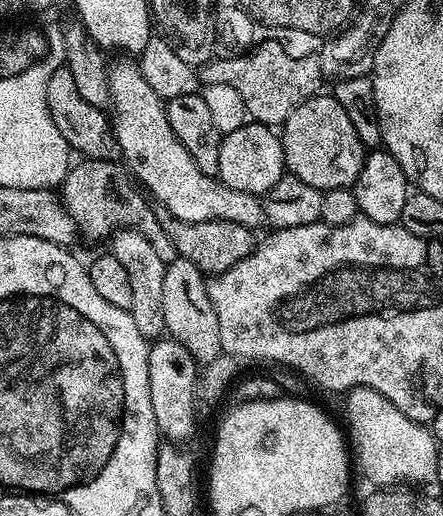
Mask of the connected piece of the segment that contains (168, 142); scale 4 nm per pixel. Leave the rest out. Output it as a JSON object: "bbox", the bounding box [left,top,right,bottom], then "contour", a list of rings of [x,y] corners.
{"bbox":[109,58,263,230],"contour":[[[118,58],[115,64],[113,61],[109,65],[109,107],[114,108],[112,127],[114,136],[120,142],[122,160],[132,176],[139,180],[137,183],[178,220],[227,220],[251,230],[263,227],[262,200],[252,194],[232,190],[221,180],[202,173],[200,166],[192,162],[192,154],[180,146],[180,138],[172,134],[172,126],[168,126],[166,100],[158,96],[152,86],[148,86],[141,67],[130,60],[133,59]]]}

